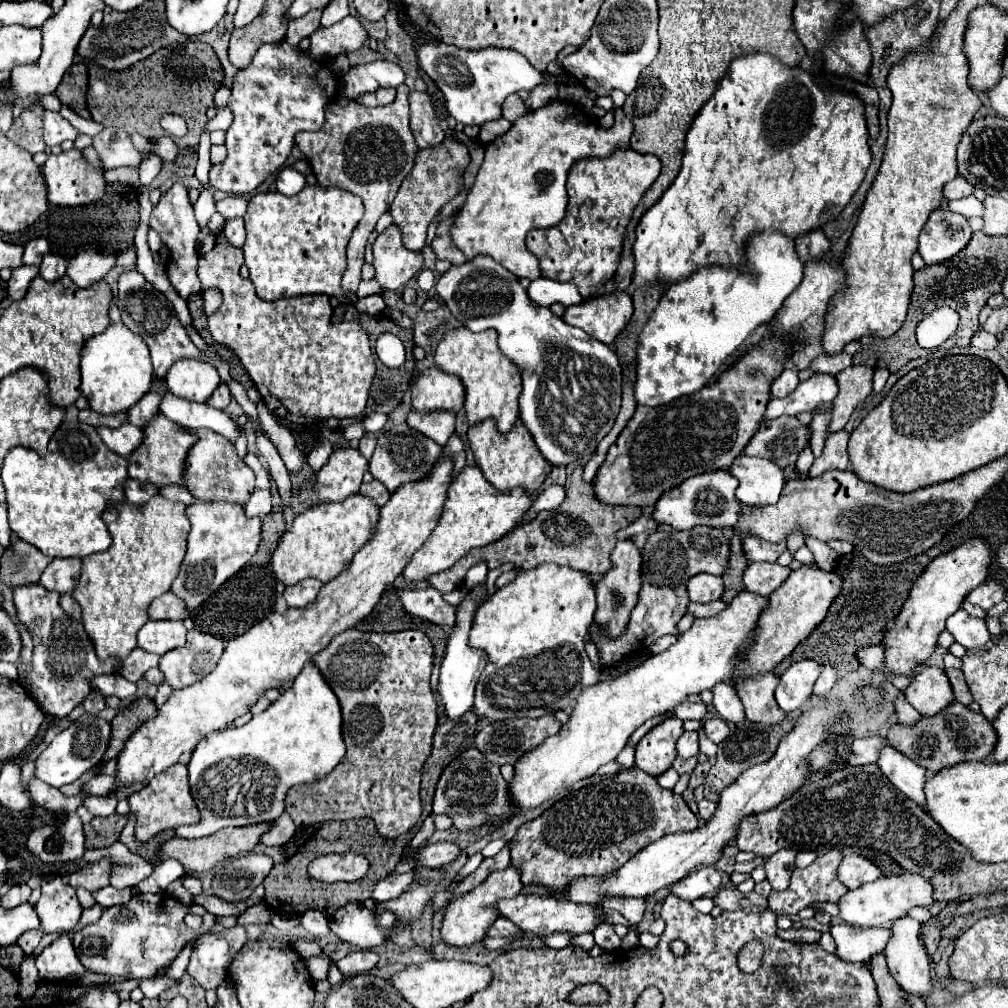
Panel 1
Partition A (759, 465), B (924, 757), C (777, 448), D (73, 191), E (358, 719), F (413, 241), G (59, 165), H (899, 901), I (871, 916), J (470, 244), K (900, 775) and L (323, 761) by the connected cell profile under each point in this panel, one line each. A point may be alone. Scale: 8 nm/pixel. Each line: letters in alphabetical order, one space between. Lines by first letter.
A
B
C
D G
E
F
H I
J
K
L

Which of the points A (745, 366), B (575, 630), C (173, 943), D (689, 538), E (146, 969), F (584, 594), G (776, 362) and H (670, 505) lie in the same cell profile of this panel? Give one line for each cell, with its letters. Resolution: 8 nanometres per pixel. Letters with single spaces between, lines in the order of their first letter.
A G
B F
C E
D
H

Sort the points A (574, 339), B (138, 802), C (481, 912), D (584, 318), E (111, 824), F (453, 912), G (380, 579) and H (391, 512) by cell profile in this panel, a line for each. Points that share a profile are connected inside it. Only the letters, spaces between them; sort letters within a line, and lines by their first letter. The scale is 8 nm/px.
A
B
C F
D
E
G H

